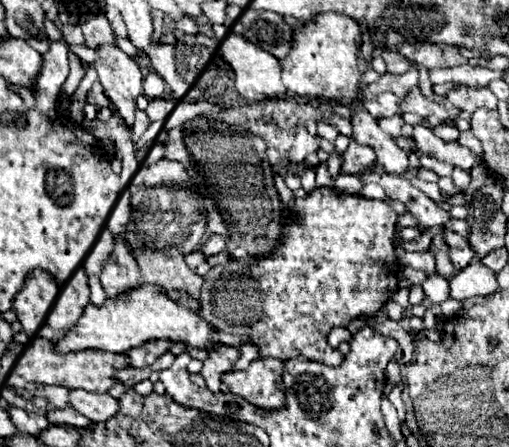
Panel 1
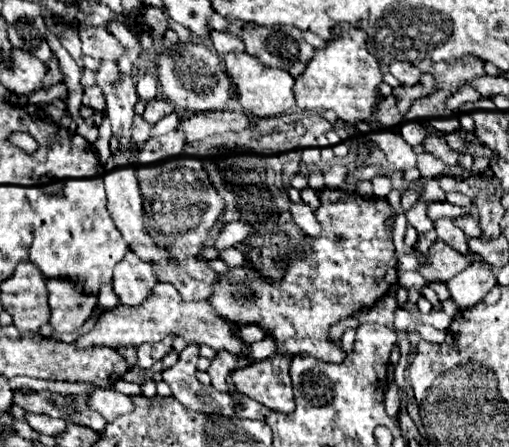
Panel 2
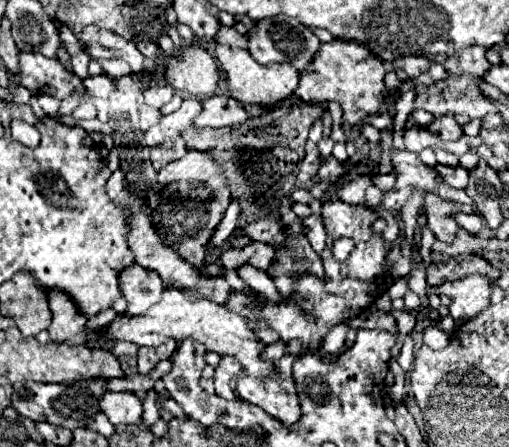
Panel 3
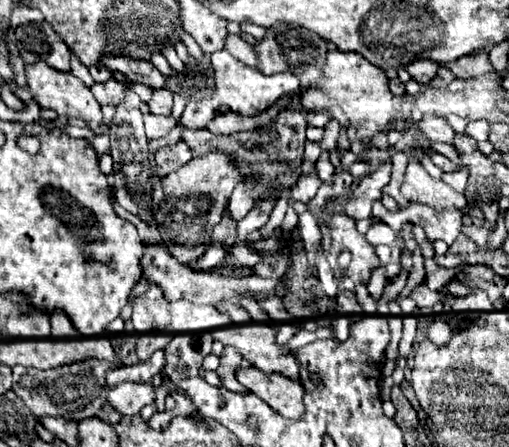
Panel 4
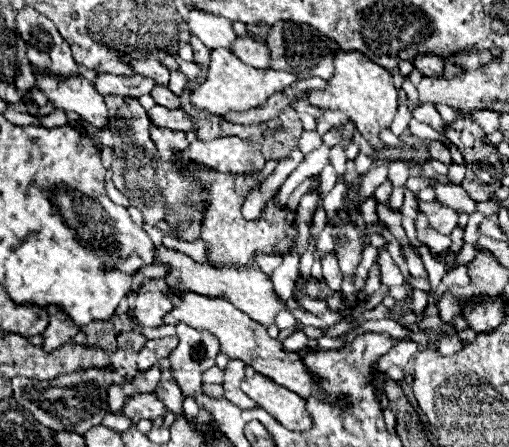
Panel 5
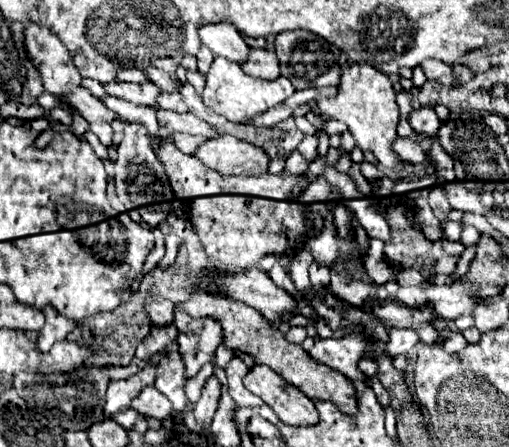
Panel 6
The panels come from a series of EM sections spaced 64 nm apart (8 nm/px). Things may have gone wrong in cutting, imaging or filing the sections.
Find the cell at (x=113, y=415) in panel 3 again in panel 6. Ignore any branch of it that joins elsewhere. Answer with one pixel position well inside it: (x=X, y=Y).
(x=149, y=402)

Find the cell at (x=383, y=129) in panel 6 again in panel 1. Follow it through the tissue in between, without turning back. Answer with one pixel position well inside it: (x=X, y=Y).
(x=327, y=63)

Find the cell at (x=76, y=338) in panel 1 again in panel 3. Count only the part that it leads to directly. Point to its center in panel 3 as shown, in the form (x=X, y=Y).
(x=218, y=328)

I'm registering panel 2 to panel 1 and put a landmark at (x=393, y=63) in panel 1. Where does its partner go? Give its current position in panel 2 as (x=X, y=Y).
(x=400, y=74)

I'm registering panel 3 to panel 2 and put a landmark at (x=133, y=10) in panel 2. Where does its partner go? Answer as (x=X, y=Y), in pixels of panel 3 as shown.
(x=132, y=3)

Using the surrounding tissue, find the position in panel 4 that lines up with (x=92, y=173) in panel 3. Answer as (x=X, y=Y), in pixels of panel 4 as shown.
(x=92, y=183)

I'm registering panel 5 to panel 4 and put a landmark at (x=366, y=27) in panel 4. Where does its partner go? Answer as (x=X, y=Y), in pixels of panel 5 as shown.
(x=366, y=22)

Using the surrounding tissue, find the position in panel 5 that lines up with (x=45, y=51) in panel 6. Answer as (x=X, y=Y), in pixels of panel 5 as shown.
(x=44, y=46)

